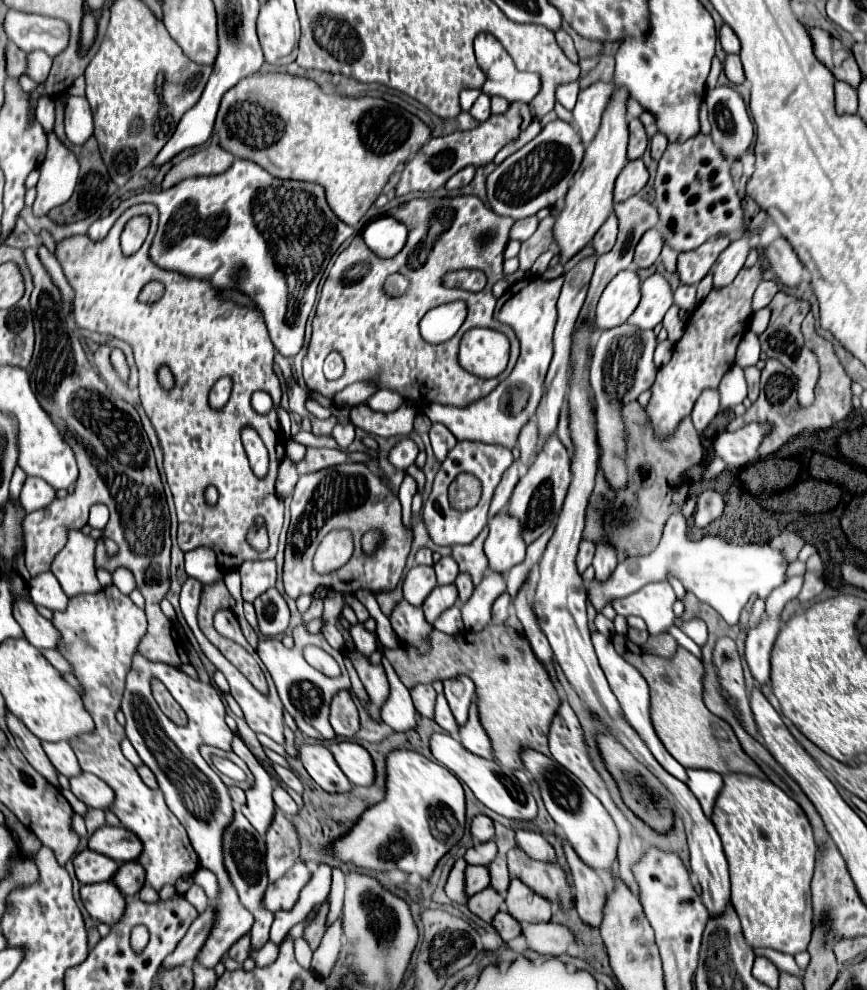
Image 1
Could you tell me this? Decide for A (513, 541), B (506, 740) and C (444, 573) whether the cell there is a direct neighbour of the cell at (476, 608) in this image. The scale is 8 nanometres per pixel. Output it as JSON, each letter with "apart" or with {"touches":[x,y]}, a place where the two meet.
{"A":{"touches":[496,572]},"B":{"touches":[477,631]},"C":"apart"}

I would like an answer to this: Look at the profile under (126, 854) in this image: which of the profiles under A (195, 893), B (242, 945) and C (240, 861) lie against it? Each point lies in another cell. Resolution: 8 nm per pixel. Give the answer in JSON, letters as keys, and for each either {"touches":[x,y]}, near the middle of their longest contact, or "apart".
{"A":"apart","B":"apart","C":"apart"}

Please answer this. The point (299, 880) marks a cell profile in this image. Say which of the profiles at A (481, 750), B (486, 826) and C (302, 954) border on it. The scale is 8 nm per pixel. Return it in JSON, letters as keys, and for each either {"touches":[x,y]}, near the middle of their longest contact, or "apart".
{"A":"apart","B":"apart","C":"apart"}

